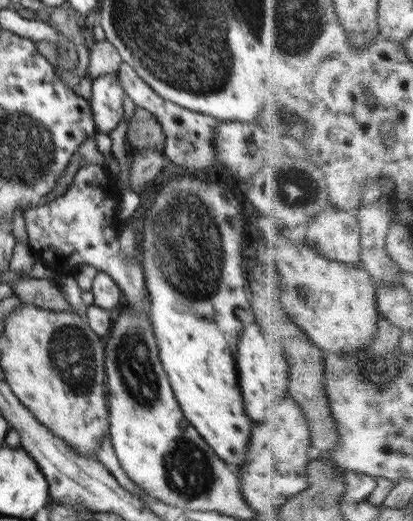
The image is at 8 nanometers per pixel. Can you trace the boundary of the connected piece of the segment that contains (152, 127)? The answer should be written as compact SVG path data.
M137 106L128 124L126 132L129 144L135 149L155 145L159 152L164 150L165 133L158 120L148 110Z

